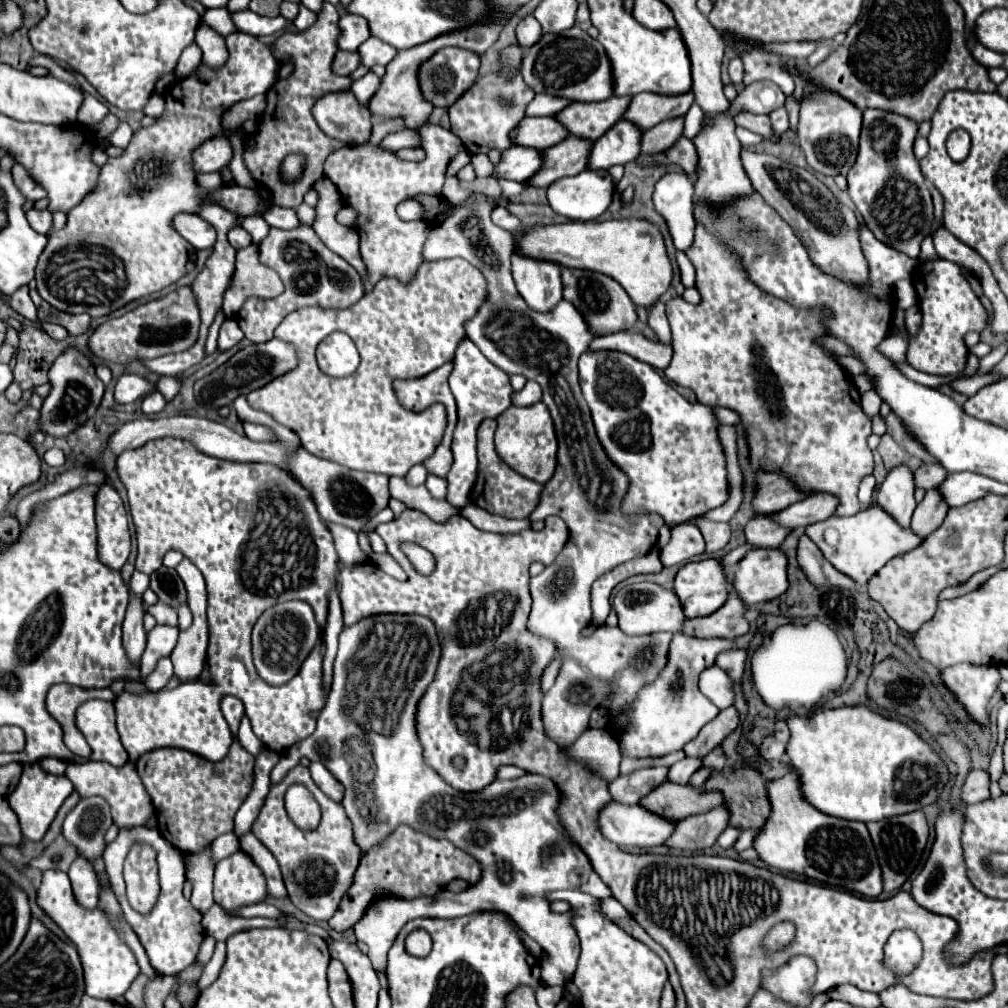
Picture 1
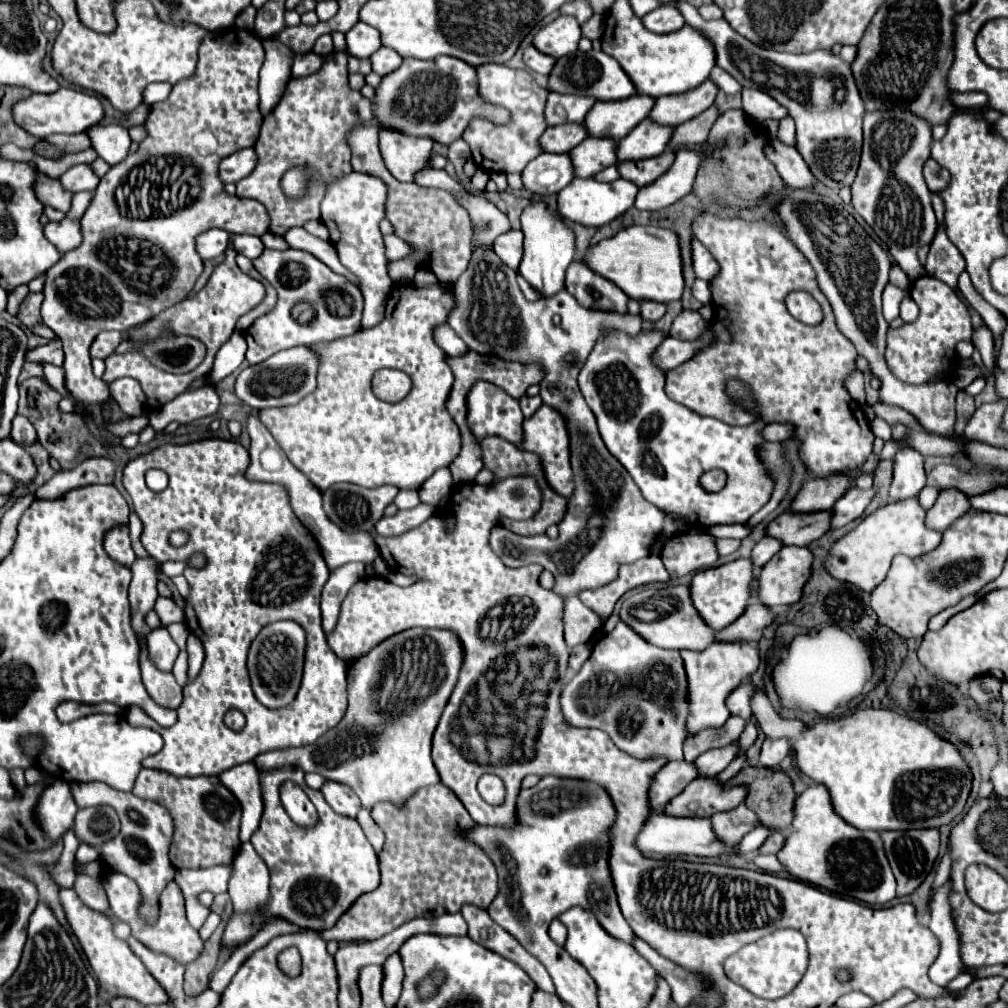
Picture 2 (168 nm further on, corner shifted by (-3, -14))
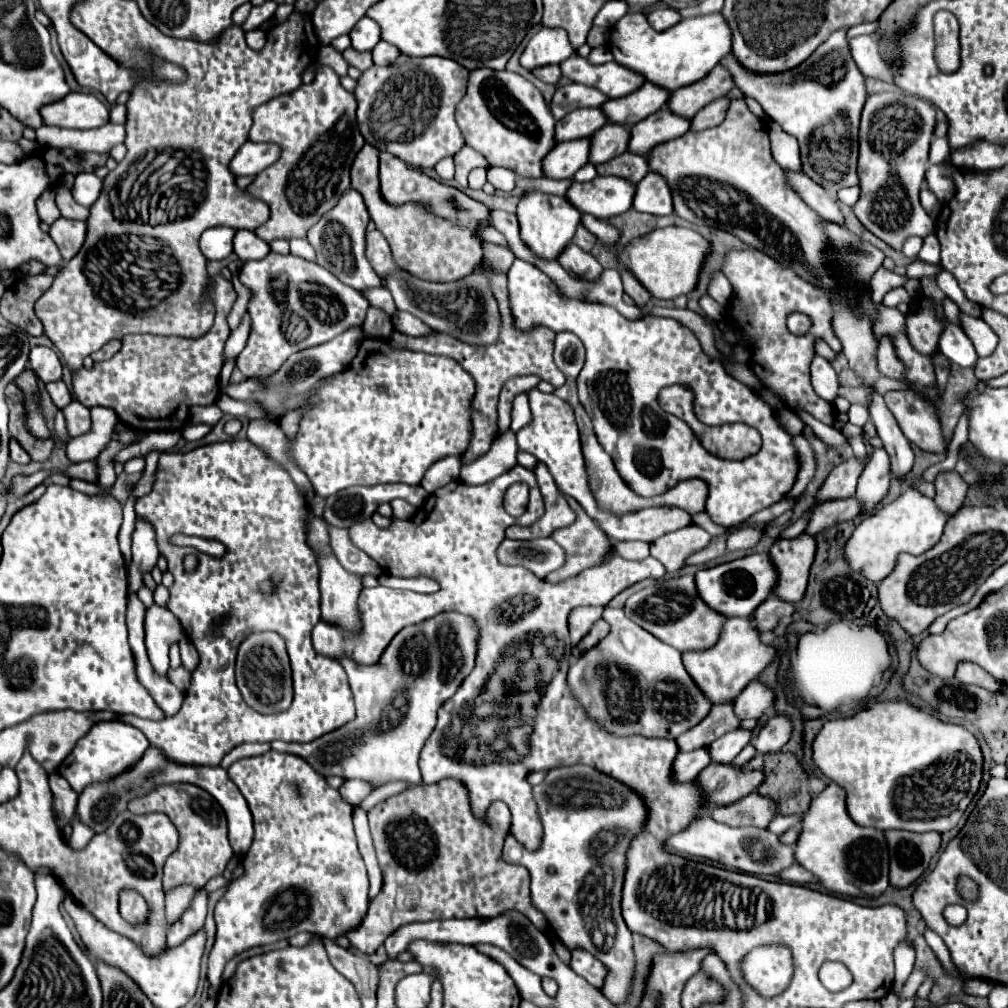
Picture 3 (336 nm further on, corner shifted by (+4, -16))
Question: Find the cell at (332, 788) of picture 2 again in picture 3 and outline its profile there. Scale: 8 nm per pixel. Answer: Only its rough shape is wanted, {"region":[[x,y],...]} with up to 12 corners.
{"region":[[347,780],[339,786],[347,804],[359,804],[371,792],[365,782]]}

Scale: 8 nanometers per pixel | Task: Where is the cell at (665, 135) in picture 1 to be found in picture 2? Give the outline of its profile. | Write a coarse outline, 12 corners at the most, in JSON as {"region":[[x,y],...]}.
{"region":[[716,106],[674,128],[668,144],[704,142],[720,116]]}

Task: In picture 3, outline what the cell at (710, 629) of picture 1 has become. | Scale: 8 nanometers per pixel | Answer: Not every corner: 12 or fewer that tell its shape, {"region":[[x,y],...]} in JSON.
{"region":[[769,596],[753,612],[757,632],[769,632],[783,616],[793,604]]}

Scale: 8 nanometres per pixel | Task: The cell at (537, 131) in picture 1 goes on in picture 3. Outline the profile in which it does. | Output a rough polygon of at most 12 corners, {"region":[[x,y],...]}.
{"region":[[579,108],[555,126],[555,142],[589,138],[607,124],[601,108]]}

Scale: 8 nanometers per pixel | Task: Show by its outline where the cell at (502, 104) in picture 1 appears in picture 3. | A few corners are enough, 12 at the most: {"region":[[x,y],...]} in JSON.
{"region":[[471,70],[455,110],[489,166],[543,176],[555,120],[523,76]]}

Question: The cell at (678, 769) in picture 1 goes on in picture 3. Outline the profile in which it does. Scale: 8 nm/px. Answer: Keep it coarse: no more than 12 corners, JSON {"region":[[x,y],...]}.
{"region":[[749,730],[717,738],[709,746],[711,762],[731,764],[749,744]]}

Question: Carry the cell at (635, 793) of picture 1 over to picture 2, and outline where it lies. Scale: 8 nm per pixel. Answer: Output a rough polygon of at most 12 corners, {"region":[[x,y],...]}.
{"region":[[668,762],[652,780],[652,810],[662,812],[700,772]]}

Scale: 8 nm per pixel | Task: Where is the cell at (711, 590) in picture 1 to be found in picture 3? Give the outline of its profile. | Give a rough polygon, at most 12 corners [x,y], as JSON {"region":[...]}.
{"region":[[767,554],[699,570],[701,600],[725,618],[753,614],[777,572]]}

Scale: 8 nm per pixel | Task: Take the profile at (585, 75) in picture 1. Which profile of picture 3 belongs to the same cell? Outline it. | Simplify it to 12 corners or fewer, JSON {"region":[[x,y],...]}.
{"region":[[579,54],[561,62],[571,82],[623,98],[645,82],[617,62],[591,64]]}

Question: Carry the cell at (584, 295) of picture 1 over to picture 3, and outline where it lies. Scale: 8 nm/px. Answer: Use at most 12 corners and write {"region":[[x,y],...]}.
{"region":[[569,244],[557,262],[581,280],[597,280],[603,270],[589,252]]}

